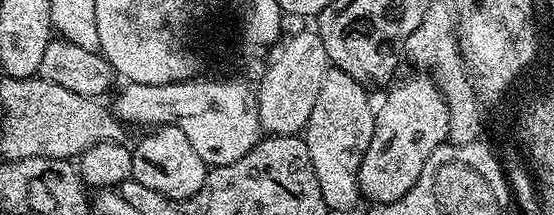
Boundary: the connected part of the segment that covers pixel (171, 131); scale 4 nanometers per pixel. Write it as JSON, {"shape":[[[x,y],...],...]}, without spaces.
{"shape":[[[163,124],[146,132],[149,133],[131,148],[132,179],[143,182],[143,186],[149,187],[150,190],[159,190],[159,194],[167,194],[167,198],[191,198],[191,194],[195,194],[195,190],[203,186],[207,166],[203,158],[199,158],[195,146],[191,146],[187,134],[183,134],[177,124]]]}

